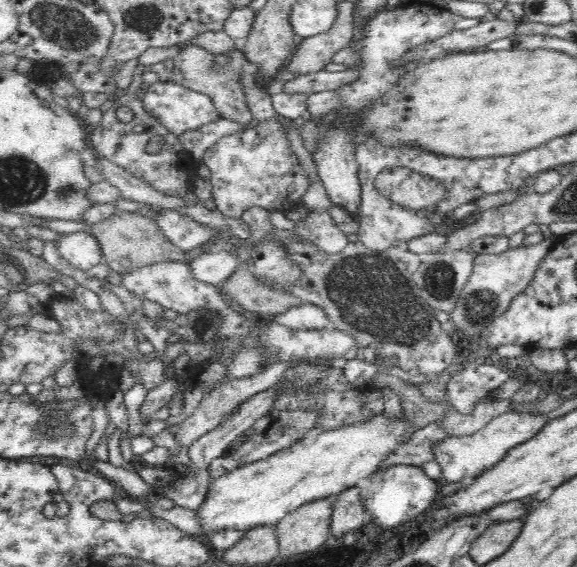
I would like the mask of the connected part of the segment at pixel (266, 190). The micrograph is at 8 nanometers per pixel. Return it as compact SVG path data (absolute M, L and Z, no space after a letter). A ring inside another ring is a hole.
M270 119L249 126L248 129L230 133L223 136L216 144L213 144L202 156L202 164L206 164L211 172L211 184L213 186L213 200L217 209L228 218L241 218L244 210L259 206L269 212L275 210L286 213L296 210L303 205L302 196L310 188L310 180L306 172L302 171L302 165L298 161L296 153L290 147L290 139L284 125L276 119Z

